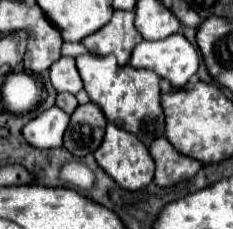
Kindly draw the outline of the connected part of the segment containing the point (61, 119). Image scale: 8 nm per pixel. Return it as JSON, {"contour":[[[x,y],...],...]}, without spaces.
{"contour":[[[53,106],[25,124],[23,136],[37,148],[57,148],[63,144],[63,132],[69,124],[69,114]]]}

